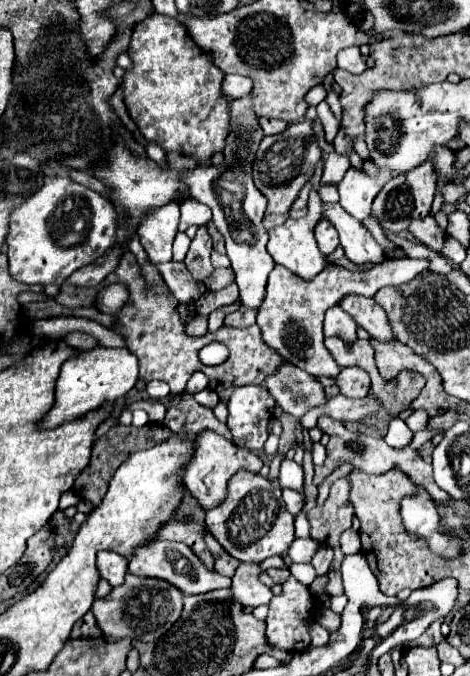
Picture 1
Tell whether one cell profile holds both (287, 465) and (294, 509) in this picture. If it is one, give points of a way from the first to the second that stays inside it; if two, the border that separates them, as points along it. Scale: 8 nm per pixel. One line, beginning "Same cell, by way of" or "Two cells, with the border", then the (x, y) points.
Two cells, with the border (282, 490), (286, 488), (289, 488), (290, 490), (296, 490), (296, 492), (298, 492), (298, 494), (302, 494), (302, 496), (304, 496), (305, 499)

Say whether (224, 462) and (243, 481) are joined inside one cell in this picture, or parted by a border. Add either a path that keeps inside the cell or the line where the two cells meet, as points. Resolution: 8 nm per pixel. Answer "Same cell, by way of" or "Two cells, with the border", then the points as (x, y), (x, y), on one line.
Two cells, with the border (207, 511), (217, 508), (225, 501), (227, 485), (239, 471), (247, 470), (259, 473)

